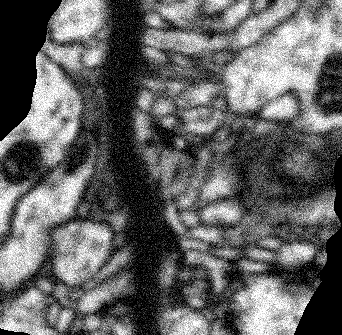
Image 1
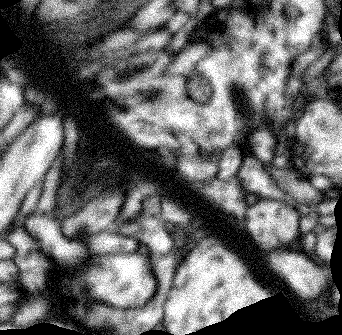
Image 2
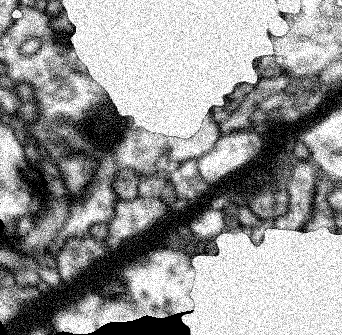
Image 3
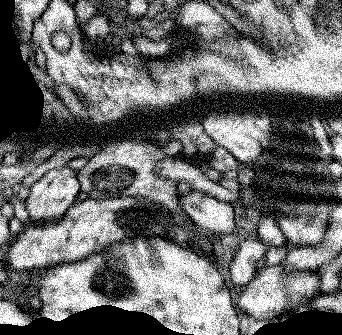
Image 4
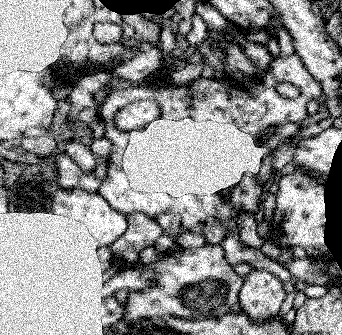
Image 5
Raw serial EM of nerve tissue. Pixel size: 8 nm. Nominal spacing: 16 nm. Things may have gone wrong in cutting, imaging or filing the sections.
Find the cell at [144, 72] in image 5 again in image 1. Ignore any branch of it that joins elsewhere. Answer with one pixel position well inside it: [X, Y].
[218, 214]

